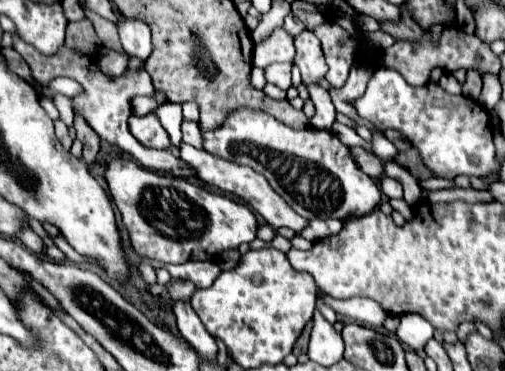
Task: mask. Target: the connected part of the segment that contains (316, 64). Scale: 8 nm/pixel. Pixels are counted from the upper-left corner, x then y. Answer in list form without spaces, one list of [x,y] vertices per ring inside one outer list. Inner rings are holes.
[[[303,30],[299,36],[295,36],[295,48],[297,48],[295,66],[299,66],[301,70],[303,84],[305,86],[319,84],[319,80],[325,78],[327,68],[325,68],[323,50],[317,36],[309,30]]]

